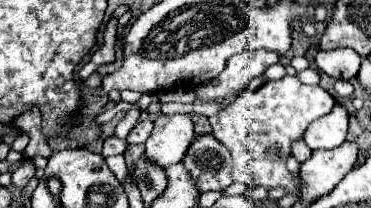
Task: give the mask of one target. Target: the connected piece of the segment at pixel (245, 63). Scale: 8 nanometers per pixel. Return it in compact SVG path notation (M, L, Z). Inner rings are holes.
M248 50L242 54L236 54L228 60L226 68L210 82L196 88L196 96L202 102L212 102L218 98L224 98L226 104L238 96L250 78L260 76L268 66L276 64L280 60L278 52L268 50Z

